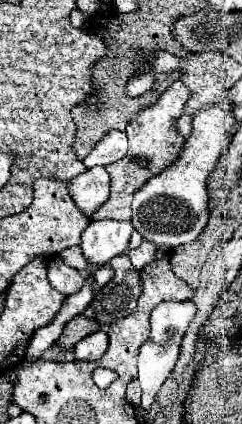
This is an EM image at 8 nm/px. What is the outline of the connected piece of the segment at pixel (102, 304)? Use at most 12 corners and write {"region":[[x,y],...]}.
{"region":[[123,254],[85,312],[105,332],[135,310],[139,272]]}

